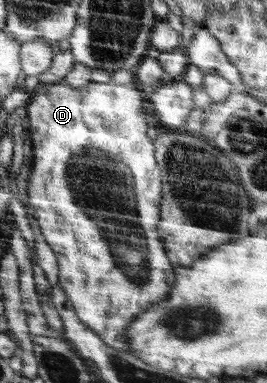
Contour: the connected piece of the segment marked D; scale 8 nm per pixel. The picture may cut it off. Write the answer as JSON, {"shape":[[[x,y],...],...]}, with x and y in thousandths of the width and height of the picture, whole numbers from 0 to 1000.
{"shape":[[[240,209],[221,217],[146,217],[131,230],[127,248],[112,251],[101,285],[109,332],[97,342],[120,373],[112,488],[105,488],[109,538],[127,548],[127,567],[142,577],[150,603],[172,627],[172,637],[202,655],[221,695],[221,747],[247,768],[262,794],[281,804],[281,817],[315,846],[375,877],[404,901],[457,919],[483,919],[483,898],[468,867],[476,851],[547,804],[584,794],[592,783],[622,783],[637,747],[652,742],[652,705],[637,679],[622,674],[607,637],[592,627],[592,601],[584,585],[599,572],[596,533],[603,530],[603,446],[577,418],[577,384],[569,366],[554,360],[547,339],[547,308],[539,308],[539,282],[532,282],[532,256],[524,240],[509,240],[517,225],[509,214],[487,219],[434,219],[408,211],[375,217],[337,211],[300,230],[270,230]]]}

